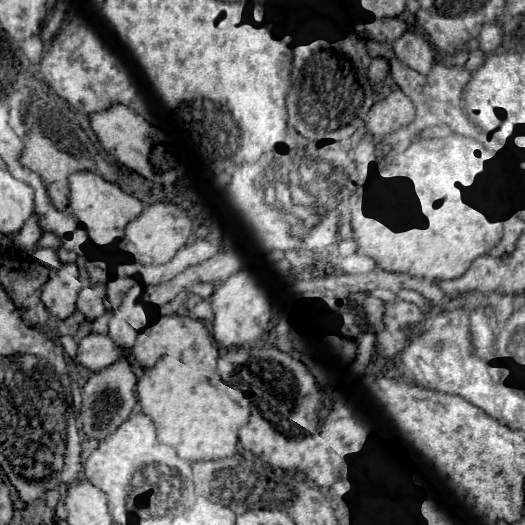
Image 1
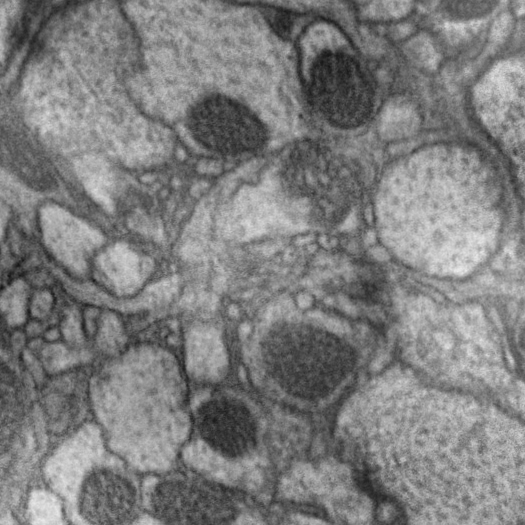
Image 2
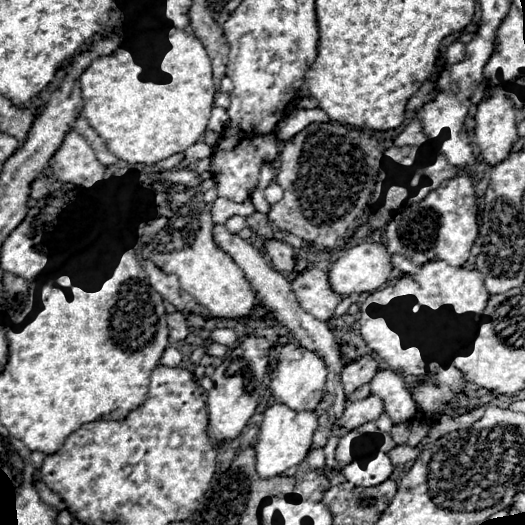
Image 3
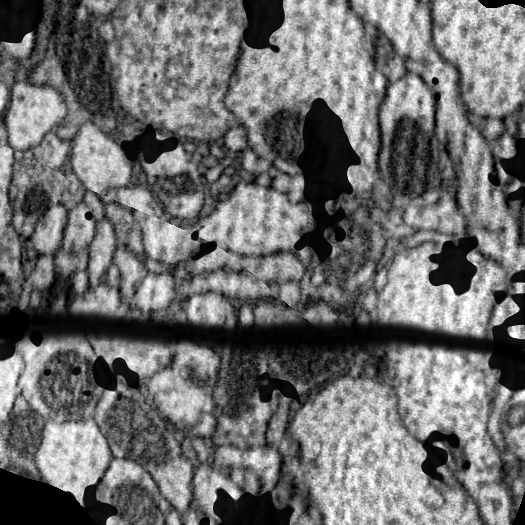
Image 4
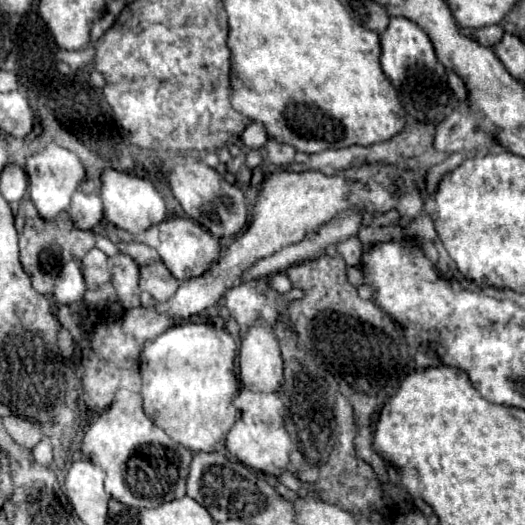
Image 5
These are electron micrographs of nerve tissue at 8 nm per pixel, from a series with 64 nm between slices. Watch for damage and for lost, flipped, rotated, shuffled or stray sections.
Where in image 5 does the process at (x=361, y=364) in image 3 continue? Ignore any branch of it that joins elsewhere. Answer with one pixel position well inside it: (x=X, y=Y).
(x=155, y=278)

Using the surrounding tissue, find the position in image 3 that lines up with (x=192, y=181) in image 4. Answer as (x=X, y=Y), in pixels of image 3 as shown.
(x=233, y=360)

